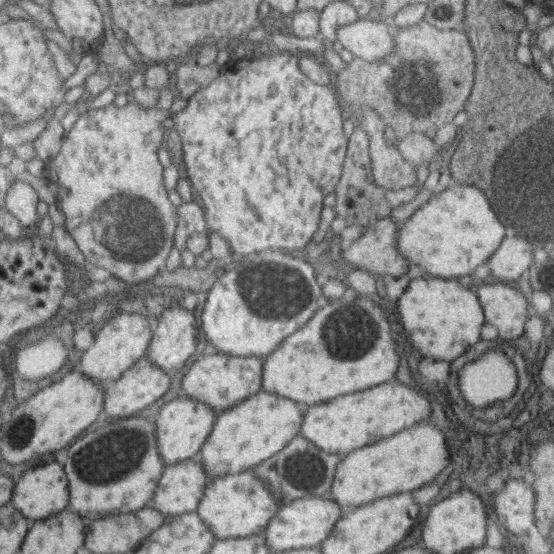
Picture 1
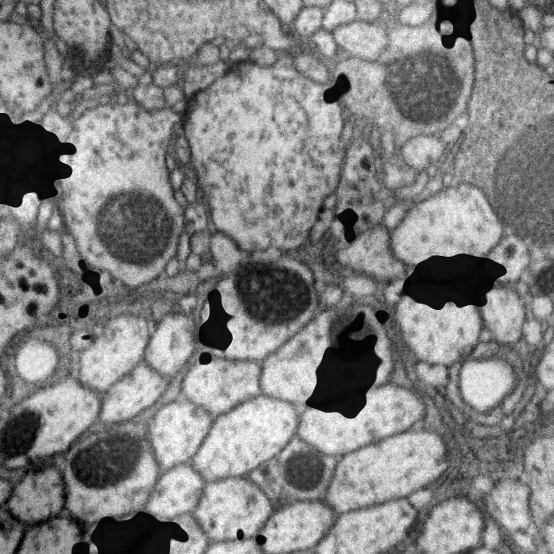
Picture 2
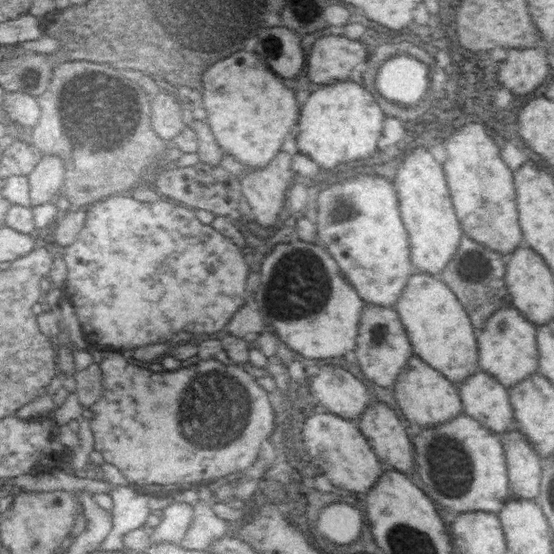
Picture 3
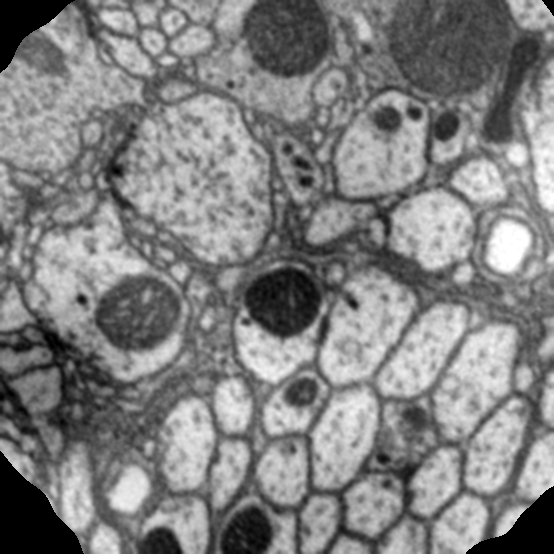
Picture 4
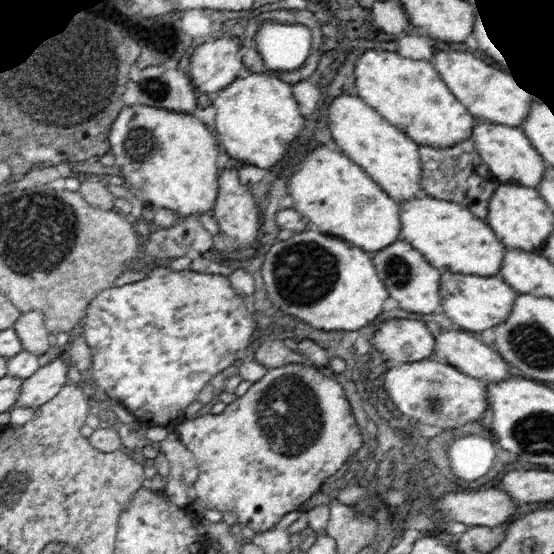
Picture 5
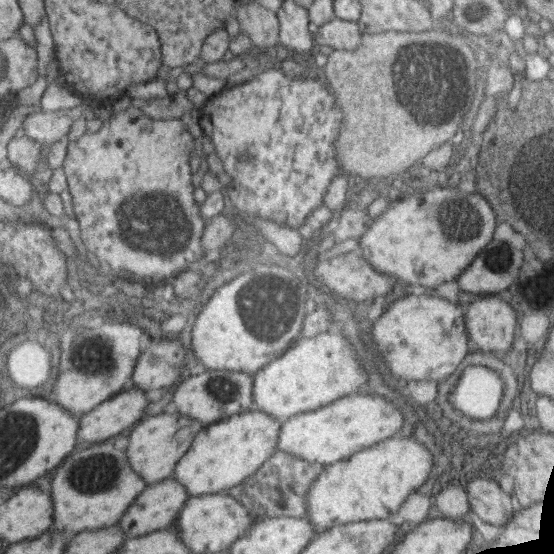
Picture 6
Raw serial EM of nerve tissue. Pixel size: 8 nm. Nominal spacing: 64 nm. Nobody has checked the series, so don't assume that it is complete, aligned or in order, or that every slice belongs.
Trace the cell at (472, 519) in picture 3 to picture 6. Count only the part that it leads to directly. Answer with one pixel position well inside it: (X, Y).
(28, 513)

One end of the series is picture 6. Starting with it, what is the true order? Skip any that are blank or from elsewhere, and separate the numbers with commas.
6, 5, 4, 3, 2, 1

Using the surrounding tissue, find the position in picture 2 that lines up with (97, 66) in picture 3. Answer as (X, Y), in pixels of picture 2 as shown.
(472, 79)

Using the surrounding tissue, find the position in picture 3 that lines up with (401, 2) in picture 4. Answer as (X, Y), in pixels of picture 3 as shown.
(151, 3)

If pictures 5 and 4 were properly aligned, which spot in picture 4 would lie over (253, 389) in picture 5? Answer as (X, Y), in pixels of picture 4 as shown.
(163, 270)

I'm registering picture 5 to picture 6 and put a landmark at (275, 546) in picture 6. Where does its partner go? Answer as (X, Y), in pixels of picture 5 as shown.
(516, 153)

